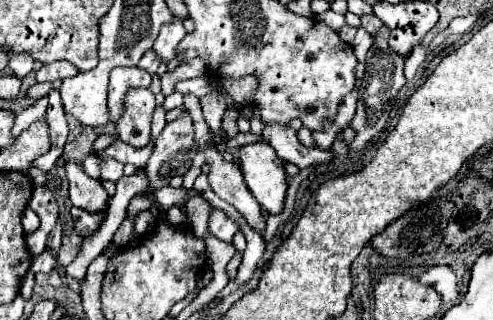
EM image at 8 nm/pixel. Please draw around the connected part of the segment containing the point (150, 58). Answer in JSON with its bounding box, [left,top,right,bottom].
[139,49,159,75]

